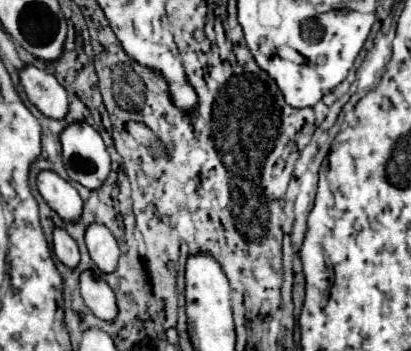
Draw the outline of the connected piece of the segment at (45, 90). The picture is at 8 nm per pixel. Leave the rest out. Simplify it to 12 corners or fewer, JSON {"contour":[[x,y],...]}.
{"contour":[[19,70],[29,102],[47,118],[63,120],[67,92],[55,76]]}

